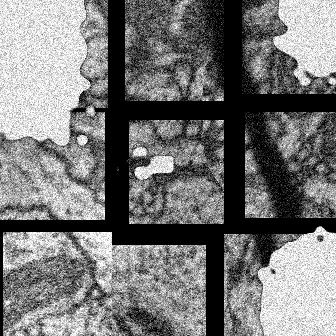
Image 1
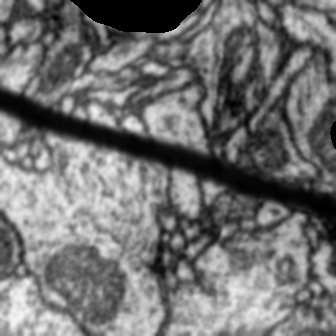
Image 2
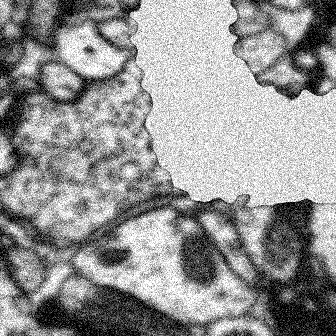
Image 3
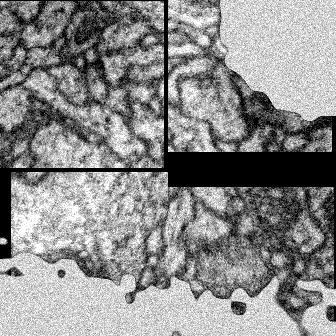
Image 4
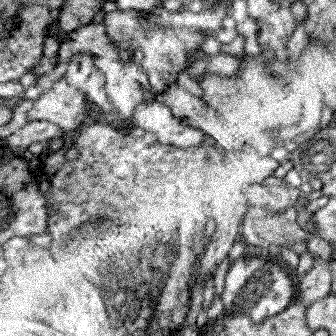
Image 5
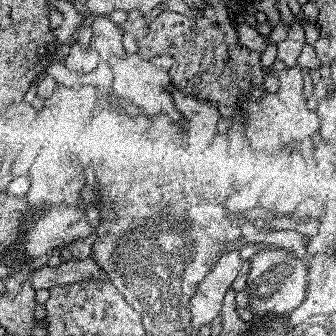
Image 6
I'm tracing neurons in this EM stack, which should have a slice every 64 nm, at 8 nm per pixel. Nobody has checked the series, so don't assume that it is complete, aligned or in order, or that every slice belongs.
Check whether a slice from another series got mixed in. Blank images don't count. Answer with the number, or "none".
3

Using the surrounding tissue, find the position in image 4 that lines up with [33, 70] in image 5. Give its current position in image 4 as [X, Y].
[1, 71]

